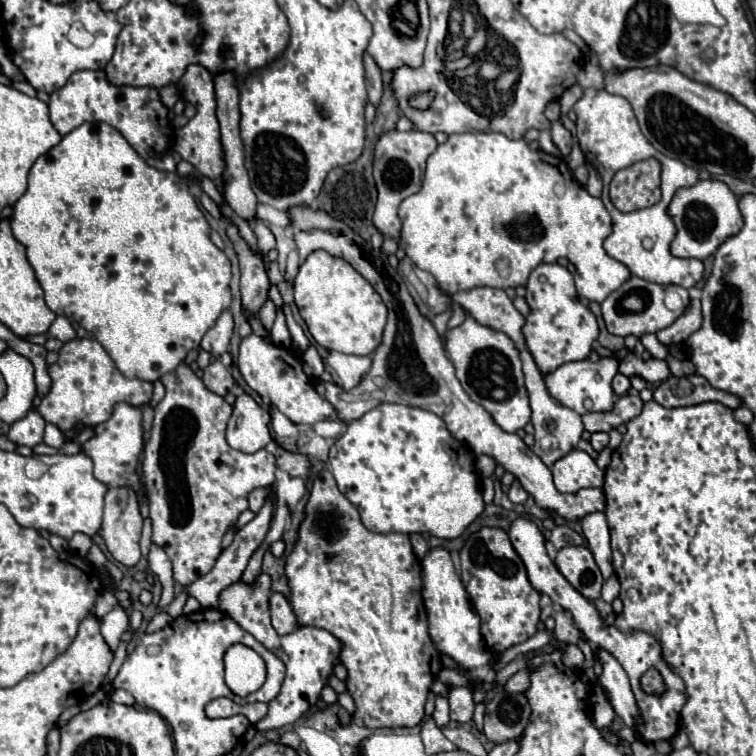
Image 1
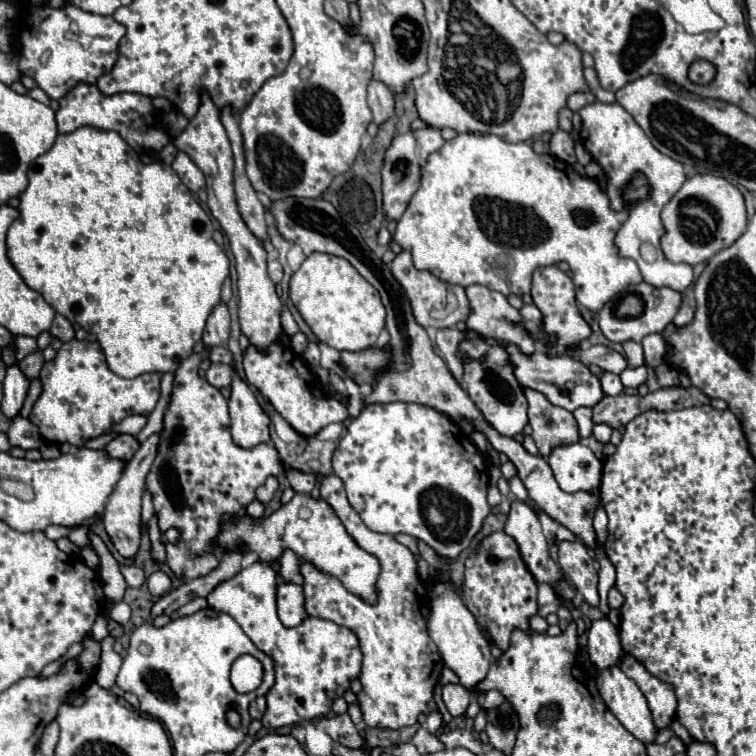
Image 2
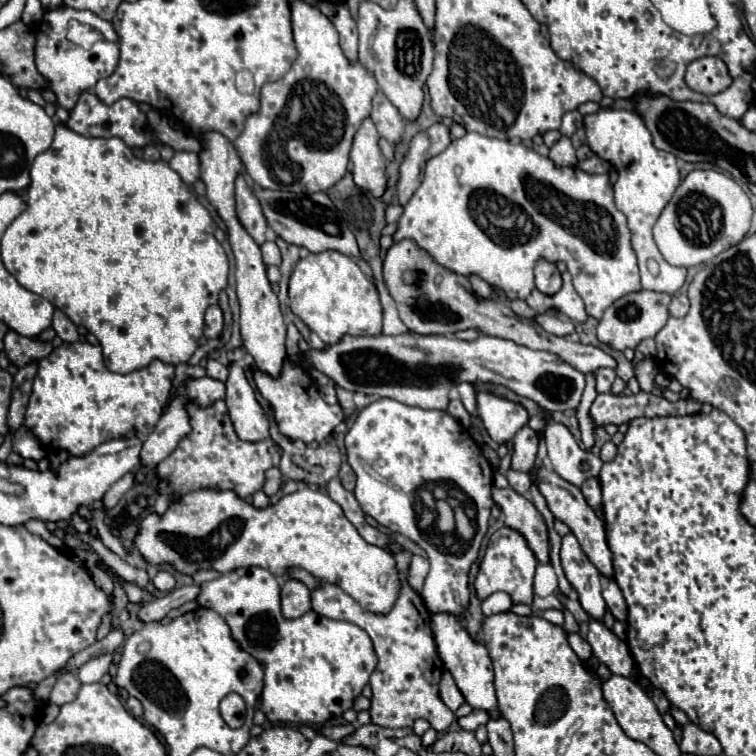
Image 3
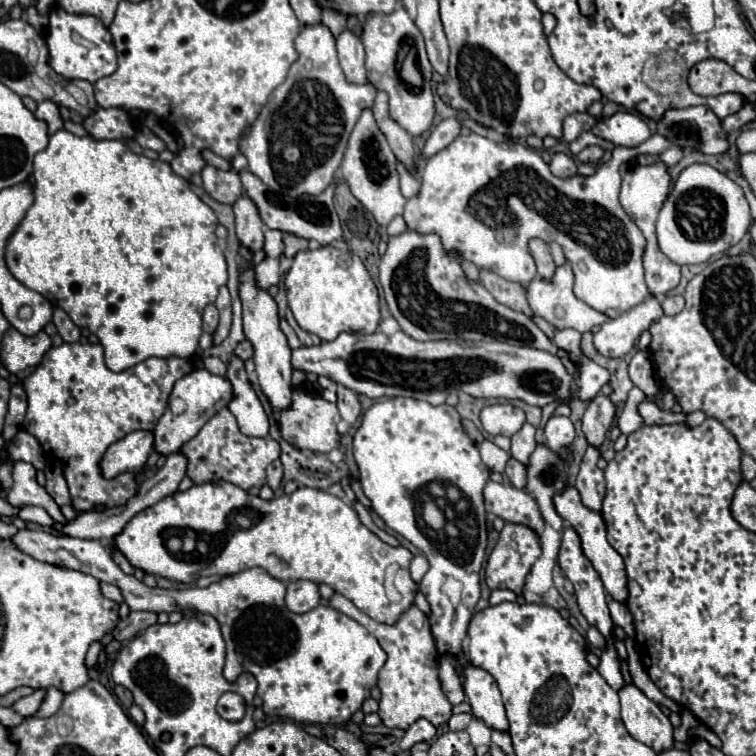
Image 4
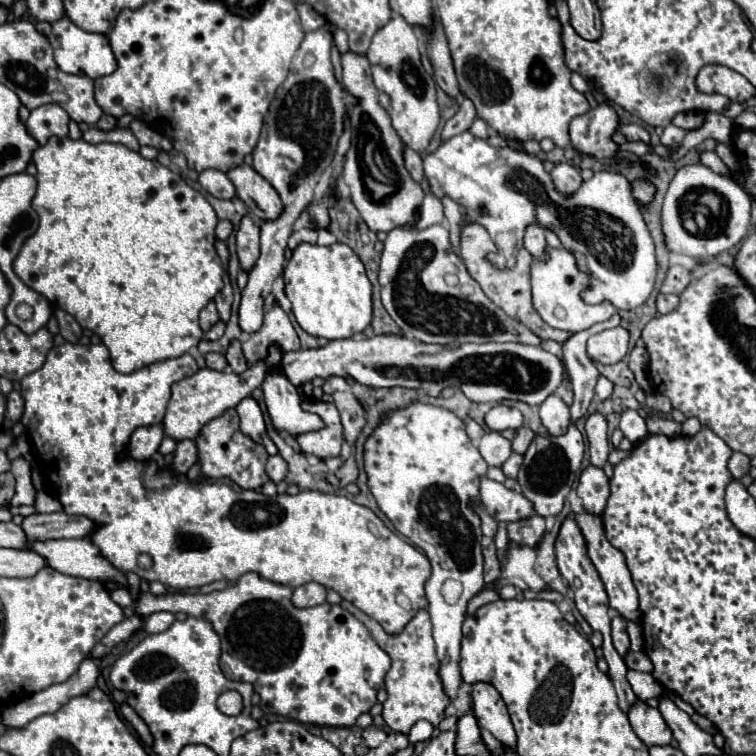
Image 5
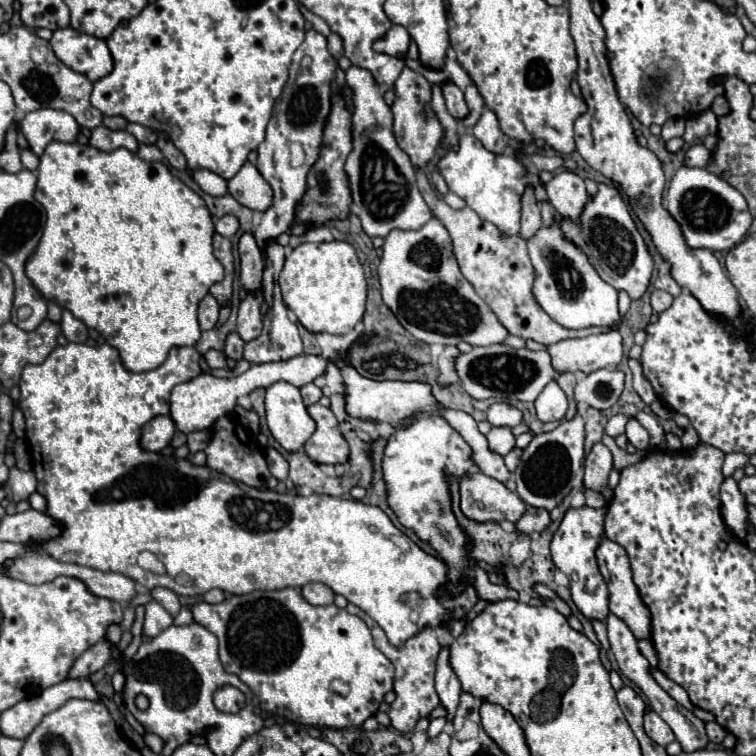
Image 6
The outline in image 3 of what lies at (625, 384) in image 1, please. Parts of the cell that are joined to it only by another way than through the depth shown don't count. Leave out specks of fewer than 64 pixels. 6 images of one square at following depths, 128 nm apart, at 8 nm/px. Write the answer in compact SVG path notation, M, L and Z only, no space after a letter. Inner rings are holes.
M598 368L594 372L594 376L596 376L596 392L600 392L600 394L610 392L612 382L616 380L616 372L612 368Z

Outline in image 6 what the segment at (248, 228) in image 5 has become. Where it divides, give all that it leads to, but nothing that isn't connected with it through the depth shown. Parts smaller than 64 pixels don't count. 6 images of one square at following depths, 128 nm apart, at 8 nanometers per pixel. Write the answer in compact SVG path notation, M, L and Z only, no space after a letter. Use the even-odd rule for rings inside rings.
M244 234L238 244L240 254L240 282L248 292L258 292L262 286L264 258L252 234Z

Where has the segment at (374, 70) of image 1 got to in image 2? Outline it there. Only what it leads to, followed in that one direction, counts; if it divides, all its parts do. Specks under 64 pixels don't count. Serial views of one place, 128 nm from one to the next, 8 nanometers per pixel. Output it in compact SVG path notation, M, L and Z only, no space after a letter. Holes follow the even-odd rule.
M372 80L368 86L368 106L374 114L376 126L390 120L394 114L394 96L392 96L390 88L378 80Z

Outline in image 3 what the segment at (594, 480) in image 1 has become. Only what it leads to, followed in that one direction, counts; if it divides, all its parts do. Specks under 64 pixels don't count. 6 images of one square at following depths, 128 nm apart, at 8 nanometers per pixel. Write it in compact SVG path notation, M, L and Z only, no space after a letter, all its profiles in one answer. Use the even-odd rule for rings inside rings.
M548 422L544 430L544 438L552 468L564 480L568 480L574 486L582 486L584 480L598 476L602 466L600 456L588 450L580 450L574 436L564 424Z

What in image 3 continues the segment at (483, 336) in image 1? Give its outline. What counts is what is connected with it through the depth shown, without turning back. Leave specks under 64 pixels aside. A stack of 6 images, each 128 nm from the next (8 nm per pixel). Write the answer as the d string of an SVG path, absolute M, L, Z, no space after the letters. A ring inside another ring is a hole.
M480 392L476 400L482 424L488 436L498 444L512 440L514 434L528 422L528 412L520 404L496 398L490 392Z

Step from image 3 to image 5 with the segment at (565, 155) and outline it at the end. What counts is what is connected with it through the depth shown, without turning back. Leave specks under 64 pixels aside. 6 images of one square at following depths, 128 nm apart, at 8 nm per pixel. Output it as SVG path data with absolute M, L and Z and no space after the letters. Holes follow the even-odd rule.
M566 162L556 164L550 176L552 176L552 182L556 184L556 190L562 196L572 196L572 192L576 192L576 188L580 188L580 184L582 184L582 176L580 176L578 168L572 164L566 164Z

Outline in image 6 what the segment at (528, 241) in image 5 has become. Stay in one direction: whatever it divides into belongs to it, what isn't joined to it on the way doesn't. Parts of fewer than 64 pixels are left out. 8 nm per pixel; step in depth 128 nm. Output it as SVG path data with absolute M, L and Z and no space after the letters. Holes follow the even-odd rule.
M528 186L524 190L524 196L522 196L522 230L520 230L520 236L524 240L528 240L530 236L536 234L536 230L540 226L542 226L540 206L538 206L538 200L534 196L534 188Z

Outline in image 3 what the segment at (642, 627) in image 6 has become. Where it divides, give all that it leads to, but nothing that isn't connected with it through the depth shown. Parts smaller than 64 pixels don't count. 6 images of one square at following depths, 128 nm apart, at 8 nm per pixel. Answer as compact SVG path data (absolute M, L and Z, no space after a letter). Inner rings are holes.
M540 468L538 470L538 480L536 480L540 492L544 494L546 502L548 502L548 508L552 510L554 518L564 522L572 532L574 536L578 538L582 550L586 552L586 556L590 558L590 562L602 572L602 576L606 578L612 578L614 576L614 568L612 568L612 552L606 544L606 532L604 532L604 522L596 516L596 512L588 506L588 502L584 500L582 492L578 486L574 484L568 484L564 478L560 478L556 472L550 472L546 468Z

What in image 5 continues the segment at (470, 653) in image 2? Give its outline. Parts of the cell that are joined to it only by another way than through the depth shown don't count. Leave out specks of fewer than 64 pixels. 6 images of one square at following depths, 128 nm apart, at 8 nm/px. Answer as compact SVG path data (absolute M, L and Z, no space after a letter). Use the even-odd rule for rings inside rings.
M478 682L472 686L474 714L480 722L480 728L488 730L502 746L516 750L516 732L510 722L508 710L494 686Z

